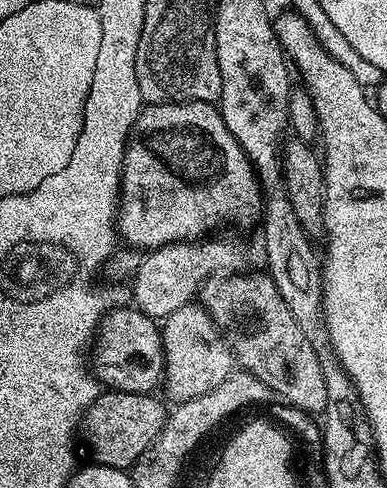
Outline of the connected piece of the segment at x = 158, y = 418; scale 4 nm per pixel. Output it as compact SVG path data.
M112 389L98 394L95 402L85 411L79 428L80 434L85 434L85 443L93 454L93 463L102 463L104 467L114 467L120 471L132 468L165 427L167 408L157 397L153 393L136 395Z

